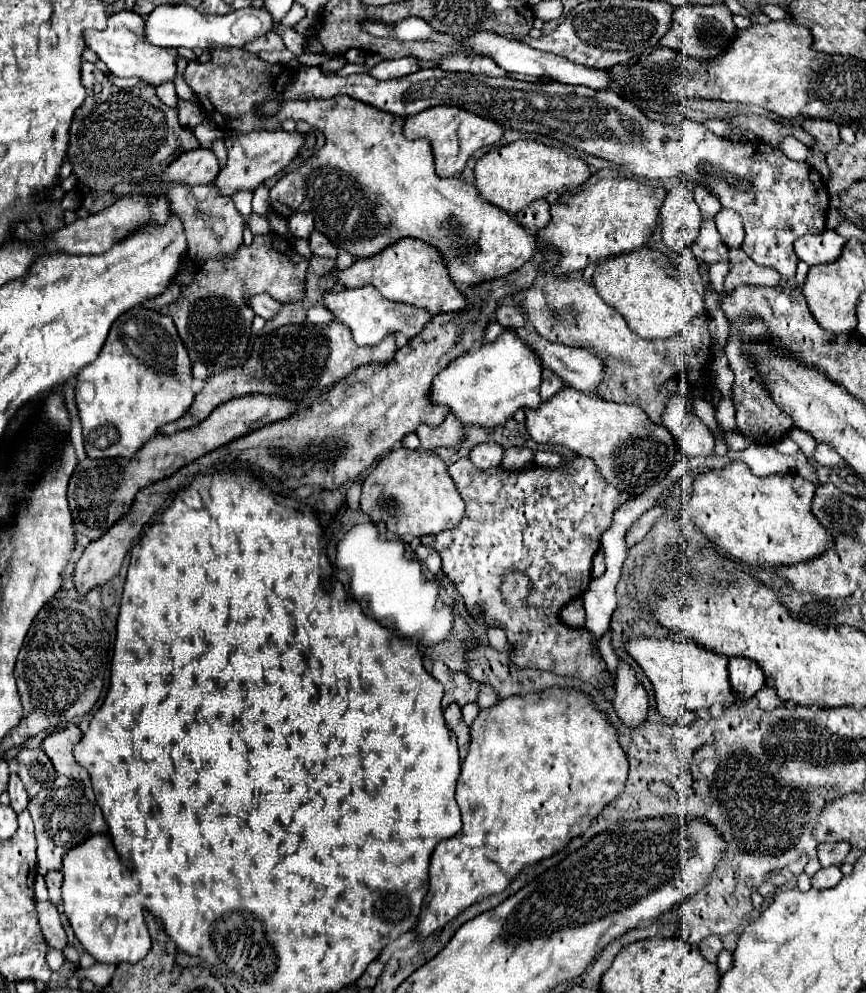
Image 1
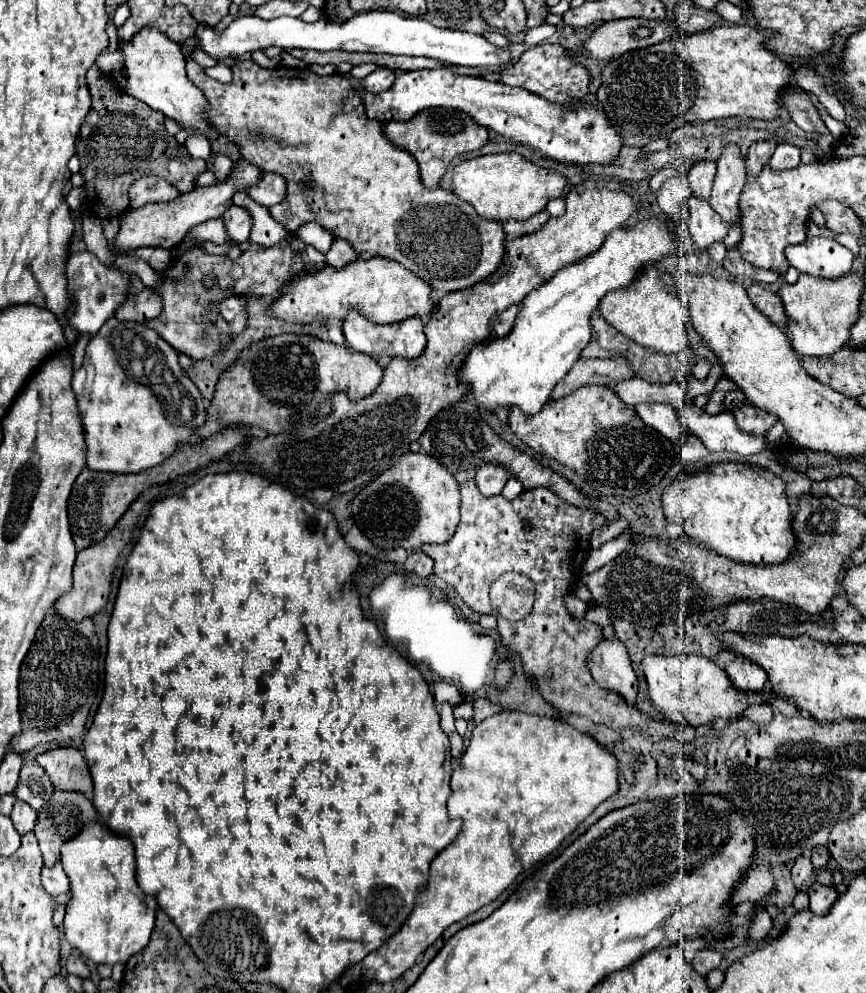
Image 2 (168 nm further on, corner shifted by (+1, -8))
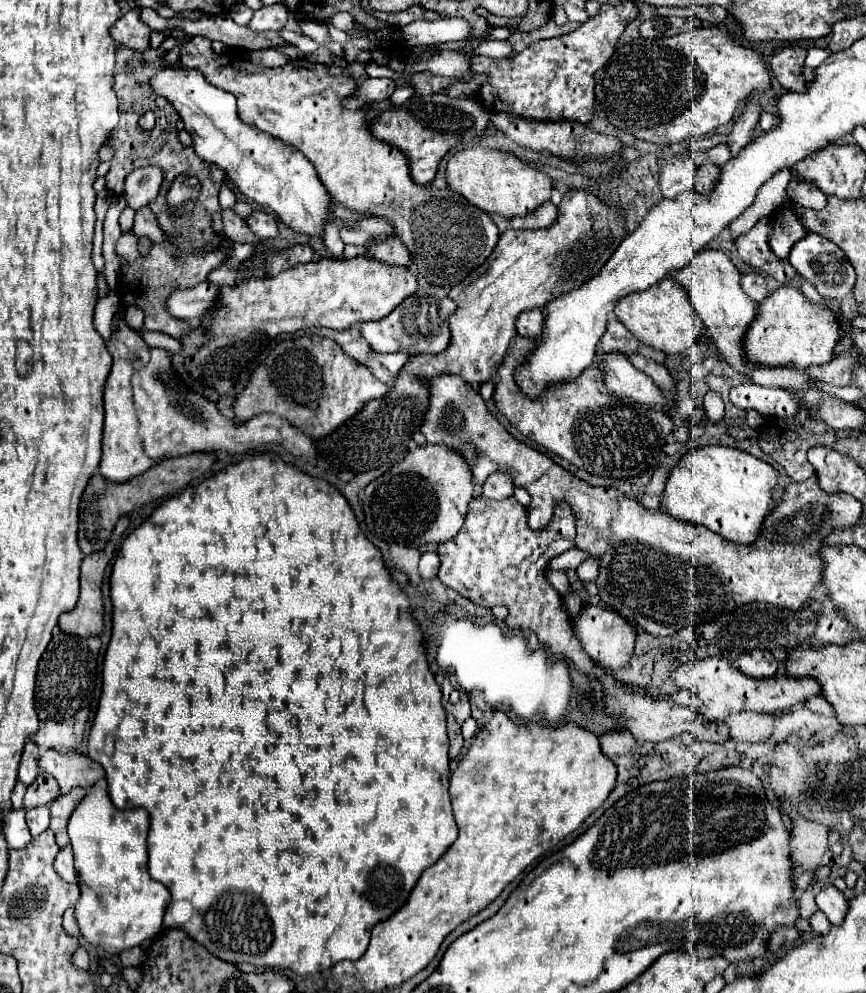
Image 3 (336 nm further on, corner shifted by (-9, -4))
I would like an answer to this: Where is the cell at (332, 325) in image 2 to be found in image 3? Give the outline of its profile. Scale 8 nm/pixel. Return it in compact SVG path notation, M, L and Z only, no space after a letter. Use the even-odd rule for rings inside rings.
M375 351L369 353L371 359L377 359L383 367L387 367L391 373L397 373L399 369L403 369L403 365L413 357L413 355L403 355L403 353L389 353L389 355L379 355Z

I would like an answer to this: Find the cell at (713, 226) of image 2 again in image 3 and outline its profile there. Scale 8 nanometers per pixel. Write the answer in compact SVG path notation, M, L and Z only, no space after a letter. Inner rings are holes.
M705 163L697 167L697 177L695 177L695 191L701 195L709 195L711 189L715 187L715 181L719 177L719 167L713 163Z

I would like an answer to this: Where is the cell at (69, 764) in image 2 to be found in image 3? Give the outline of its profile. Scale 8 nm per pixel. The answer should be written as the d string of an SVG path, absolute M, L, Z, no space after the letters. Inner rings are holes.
M45 751L39 759L41 771L55 777L61 787L61 793L69 793L75 787L89 789L99 779L105 777L105 771L99 763L91 761L87 755L79 755L75 751Z

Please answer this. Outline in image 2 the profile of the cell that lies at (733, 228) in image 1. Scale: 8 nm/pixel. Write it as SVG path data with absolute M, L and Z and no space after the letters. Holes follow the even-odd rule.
M727 147L717 161L715 185L711 191L711 207L717 211L727 227L731 227L739 217L739 195L745 185L745 161L737 147Z

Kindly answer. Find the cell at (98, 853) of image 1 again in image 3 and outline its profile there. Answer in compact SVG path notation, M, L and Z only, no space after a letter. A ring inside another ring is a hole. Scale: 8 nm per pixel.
M93 785L79 807L69 819L69 839L73 845L74 866L79 877L79 901L75 905L75 919L79 923L81 935L91 943L103 947L107 953L123 953L125 949L141 945L161 931L163 915L171 903L169 889L155 881L147 871L147 833L149 833L149 813L141 807L137 809L117 809L111 803L107 789Z

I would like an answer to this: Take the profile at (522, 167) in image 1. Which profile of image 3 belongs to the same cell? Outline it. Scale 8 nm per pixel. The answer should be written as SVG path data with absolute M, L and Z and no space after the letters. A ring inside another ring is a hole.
M467 147L457 151L447 163L445 179L449 189L467 197L471 205L505 219L529 215L541 203L549 201L553 189L553 181L547 173L533 169L525 161L517 159L512 152L485 147Z

